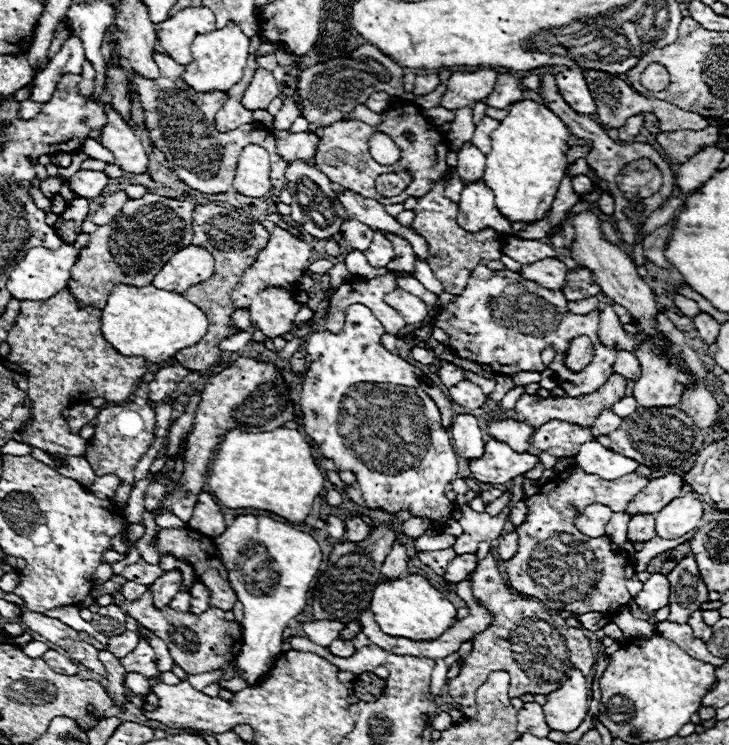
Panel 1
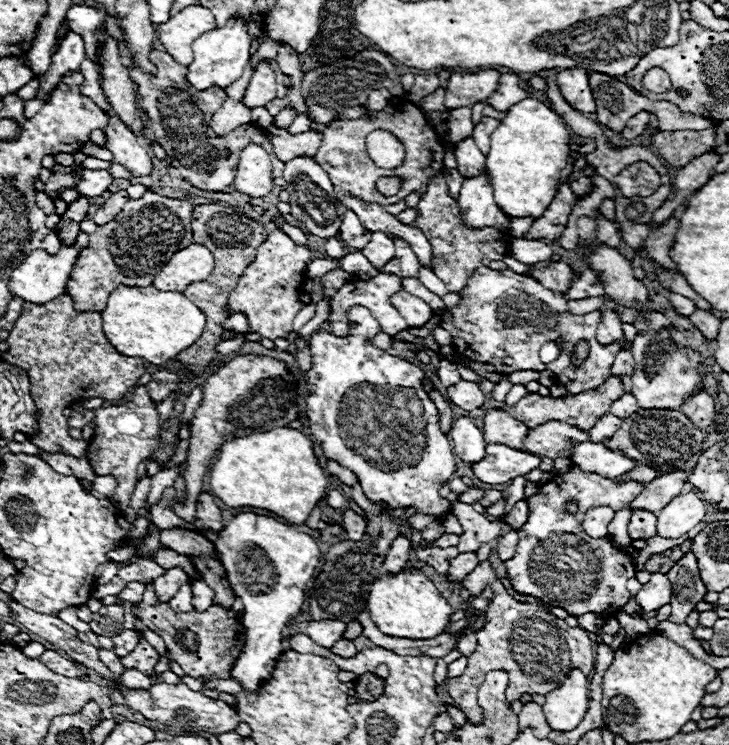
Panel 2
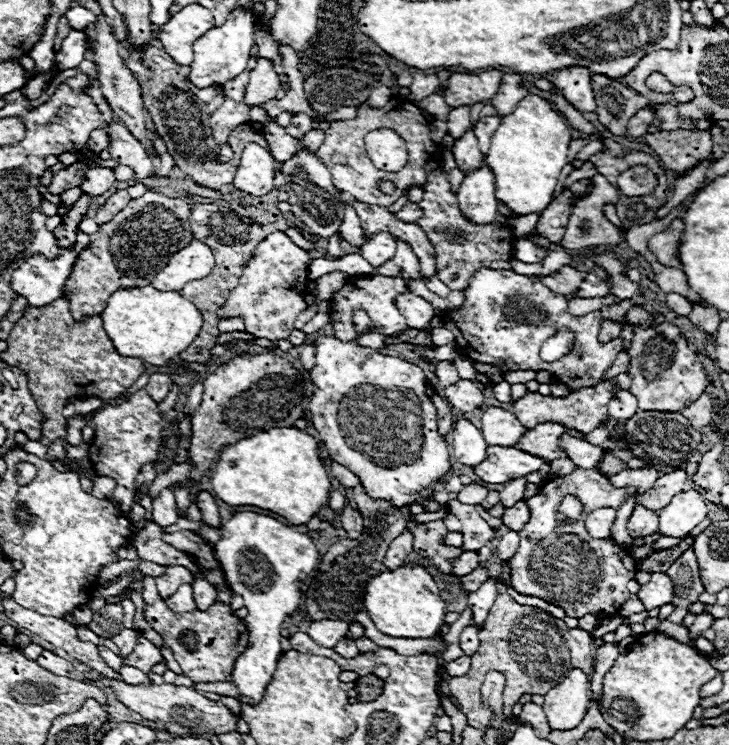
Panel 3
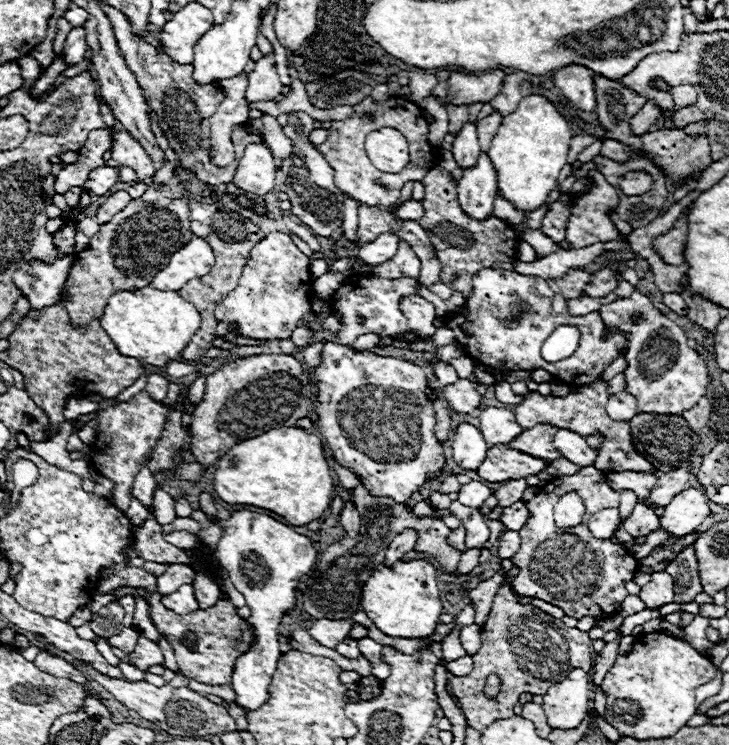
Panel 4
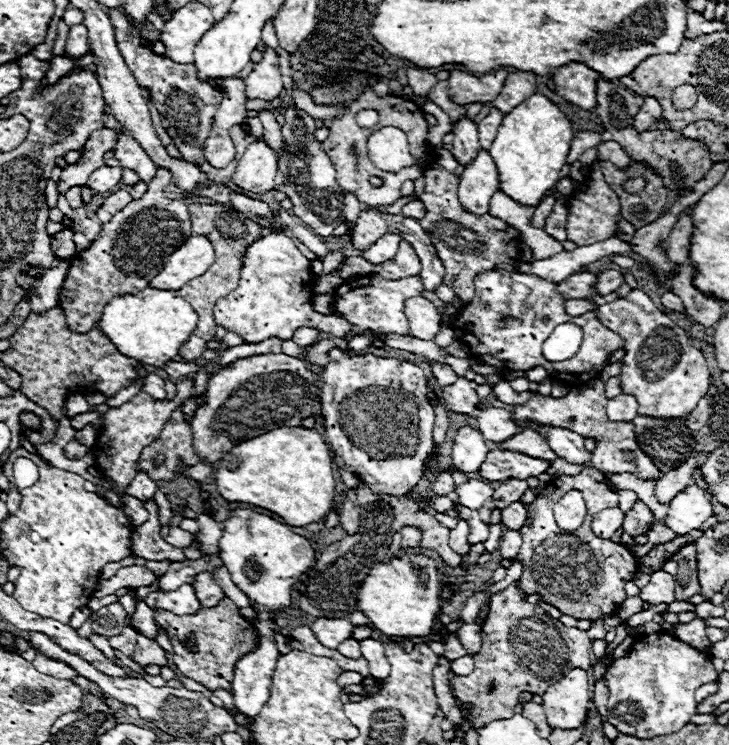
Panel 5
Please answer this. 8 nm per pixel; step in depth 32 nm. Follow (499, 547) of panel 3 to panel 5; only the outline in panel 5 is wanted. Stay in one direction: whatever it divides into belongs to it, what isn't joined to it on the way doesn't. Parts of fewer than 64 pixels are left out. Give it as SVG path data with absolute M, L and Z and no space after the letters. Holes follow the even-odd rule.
M504 530L502 538L500 538L500 546L498 546L498 552L502 558L506 560L514 560L516 554L518 554L518 548L522 544L522 536L518 530Z

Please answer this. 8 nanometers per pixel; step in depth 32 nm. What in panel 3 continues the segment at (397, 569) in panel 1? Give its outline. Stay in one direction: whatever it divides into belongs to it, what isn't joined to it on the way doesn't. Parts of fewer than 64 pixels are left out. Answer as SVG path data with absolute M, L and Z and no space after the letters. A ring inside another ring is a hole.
M404 530L398 538L394 538L392 546L388 548L388 554L384 558L384 568L386 570L400 568L406 562L410 552L412 552L412 534L408 530Z

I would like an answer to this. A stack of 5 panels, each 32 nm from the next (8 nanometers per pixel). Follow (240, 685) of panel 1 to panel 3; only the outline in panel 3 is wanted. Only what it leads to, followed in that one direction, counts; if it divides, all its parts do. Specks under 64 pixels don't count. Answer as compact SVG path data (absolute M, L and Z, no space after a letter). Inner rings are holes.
M213 682L213 683L195 683L195 690L200 693L213 692L220 696L229 696L237 698L239 695L236 685L230 682Z

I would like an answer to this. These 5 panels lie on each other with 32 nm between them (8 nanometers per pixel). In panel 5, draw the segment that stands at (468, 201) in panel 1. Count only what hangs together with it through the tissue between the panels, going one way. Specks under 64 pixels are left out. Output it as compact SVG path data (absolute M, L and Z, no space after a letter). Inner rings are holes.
M480 150L474 162L468 164L462 172L458 186L460 204L476 216L486 214L490 210L490 198L498 190L500 190L500 180L494 160L486 150Z

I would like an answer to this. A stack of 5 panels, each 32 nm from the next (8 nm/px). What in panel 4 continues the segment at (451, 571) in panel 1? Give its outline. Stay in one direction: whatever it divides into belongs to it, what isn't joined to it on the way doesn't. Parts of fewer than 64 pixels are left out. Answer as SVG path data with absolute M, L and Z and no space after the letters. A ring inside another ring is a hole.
M472 548L472 550L462 552L462 558L460 558L456 570L458 570L460 574L468 574L472 568L478 566L478 556L480 556L480 548Z

